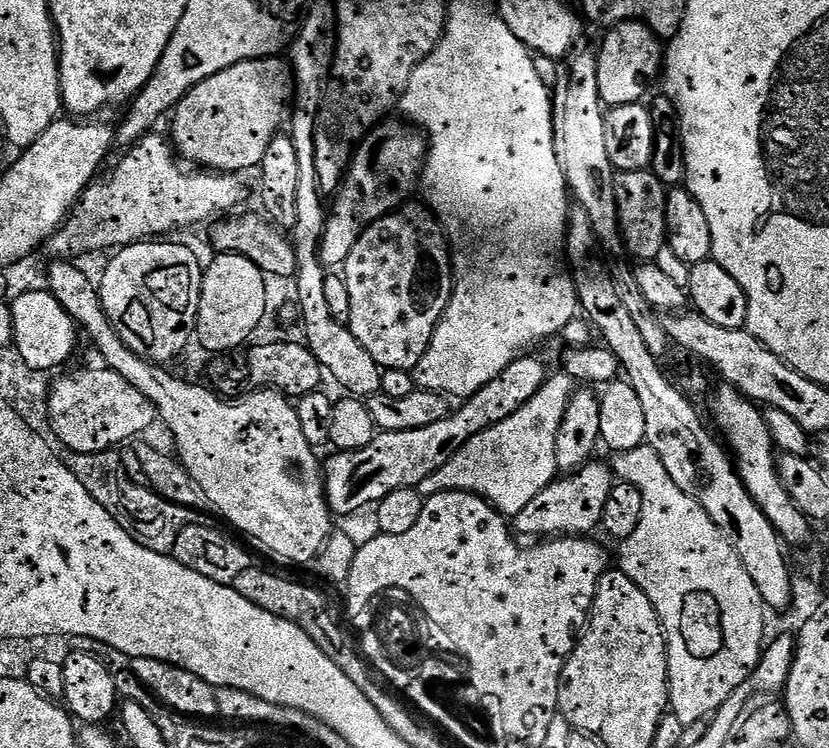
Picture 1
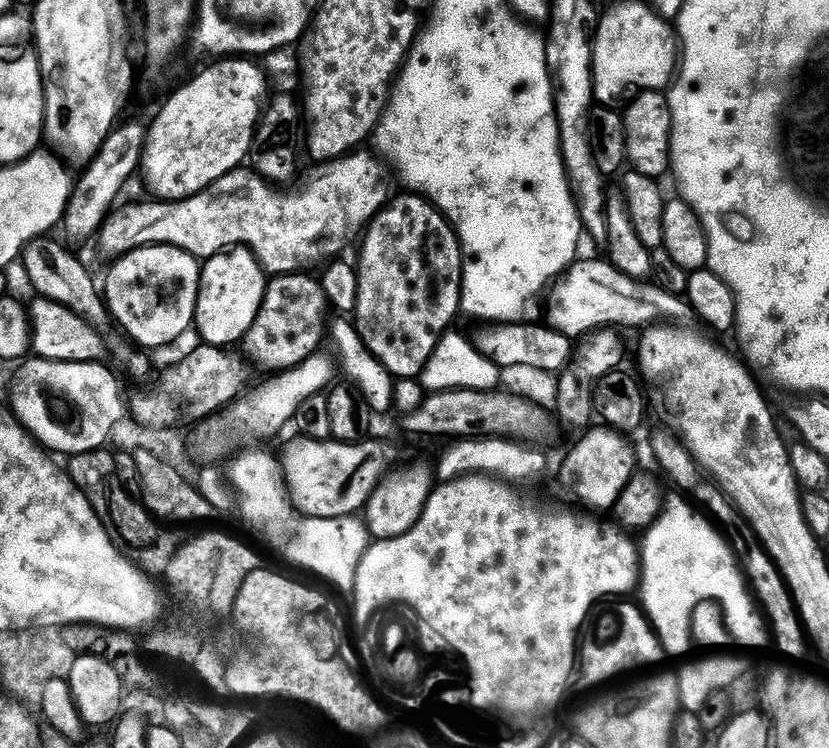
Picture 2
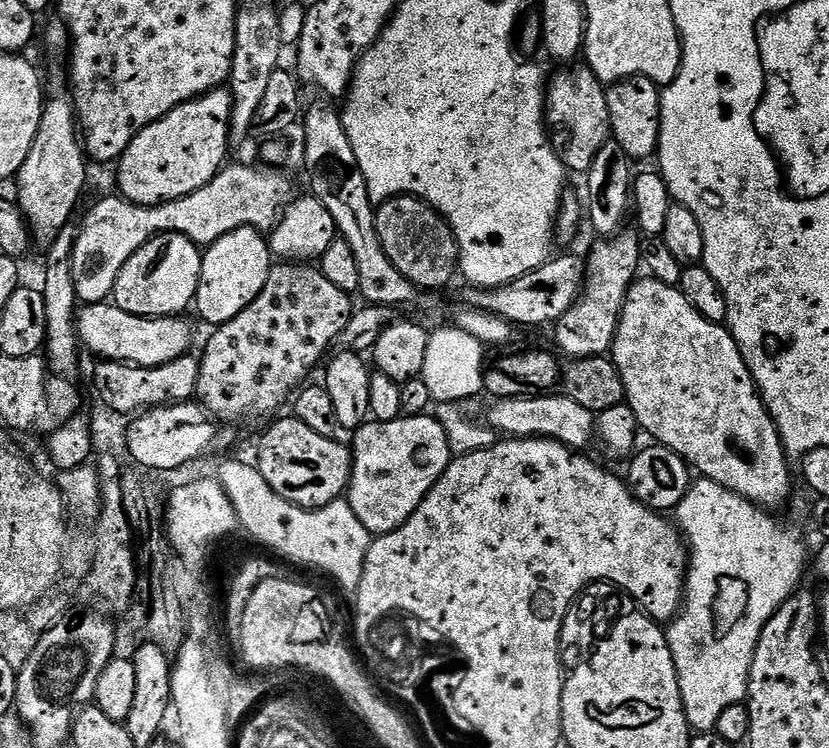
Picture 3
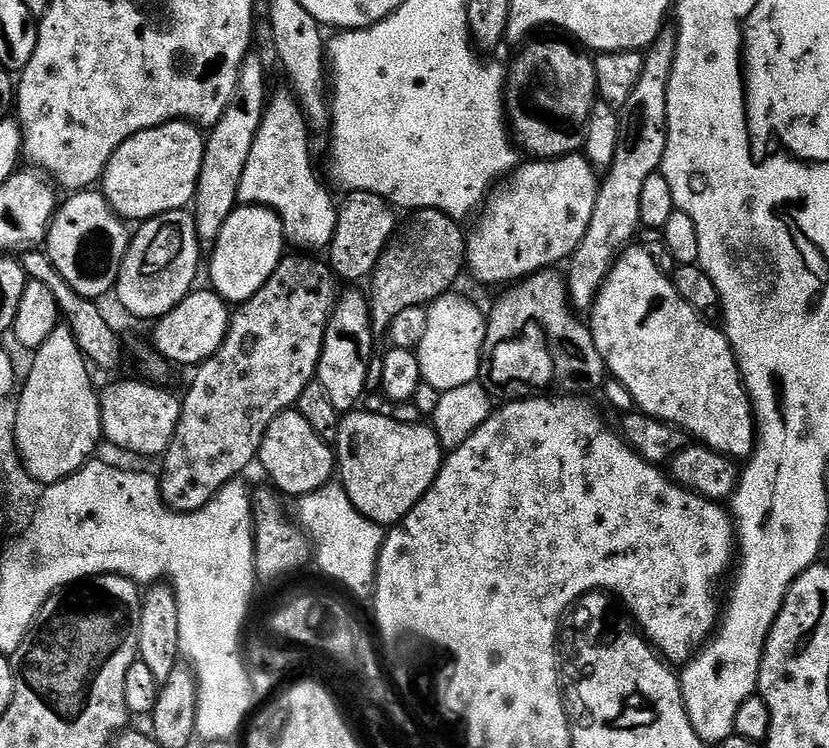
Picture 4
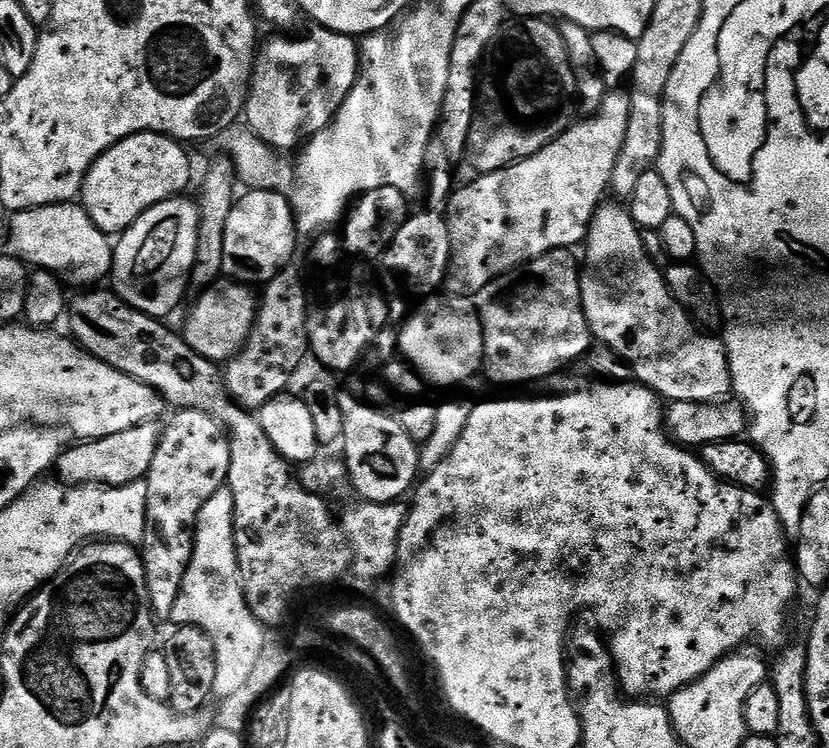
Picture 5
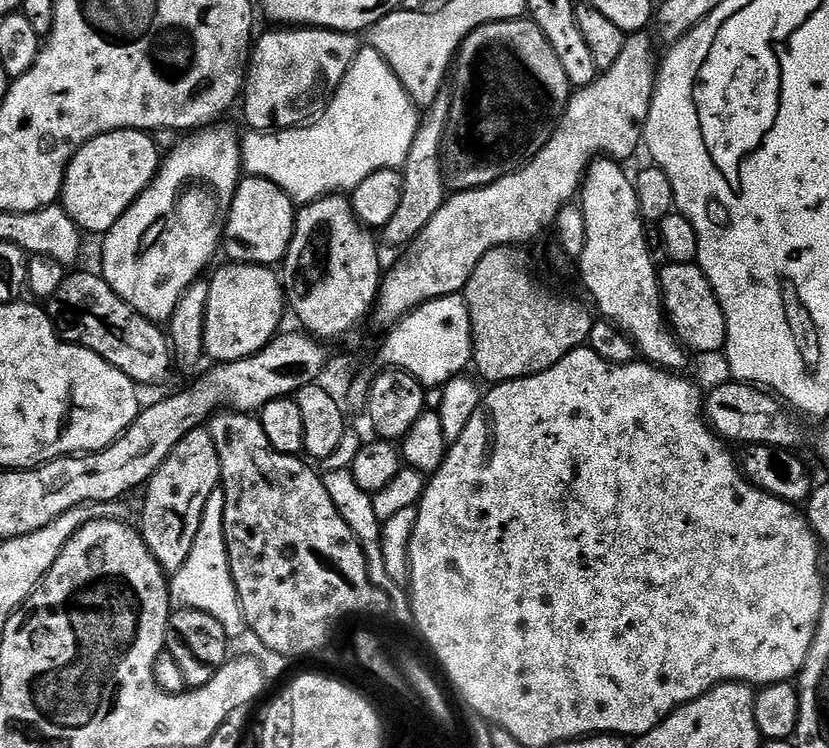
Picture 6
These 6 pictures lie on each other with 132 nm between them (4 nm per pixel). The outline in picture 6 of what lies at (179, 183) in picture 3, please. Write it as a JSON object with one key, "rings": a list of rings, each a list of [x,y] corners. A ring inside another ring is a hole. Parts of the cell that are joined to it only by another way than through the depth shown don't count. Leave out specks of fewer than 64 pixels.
{"rings":[[[138,128],[107,132],[80,145],[64,171],[62,207],[85,233],[107,234],[114,222],[152,185],[162,163],[151,135]]]}

